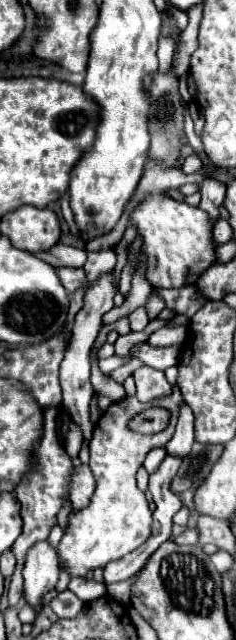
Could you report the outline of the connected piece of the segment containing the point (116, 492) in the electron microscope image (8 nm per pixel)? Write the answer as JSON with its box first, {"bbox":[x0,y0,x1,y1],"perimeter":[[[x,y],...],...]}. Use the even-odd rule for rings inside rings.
{"bbox":[57,386,183,576],"perimeter":[[[173,386],[171,394],[167,394],[165,398],[157,398],[157,402],[139,402],[137,396],[121,398],[121,400],[113,402],[97,420],[95,430],[93,430],[93,440],[89,444],[89,454],[91,454],[89,468],[95,476],[97,488],[91,498],[91,504],[83,512],[69,514],[67,532],[63,534],[61,544],[57,548],[63,568],[69,570],[71,576],[85,576],[89,570],[101,568],[107,562],[133,552],[151,534],[149,502],[147,502],[145,494],[137,488],[135,474],[143,466],[149,450],[165,448],[167,442],[171,440],[175,426],[177,426],[181,404],[183,404],[183,396],[181,396],[179,388]],[[149,406],[163,406],[163,408],[171,410],[171,422],[169,422],[167,430],[163,430],[155,436],[143,436],[143,434],[131,432],[127,428],[127,422]]]}

